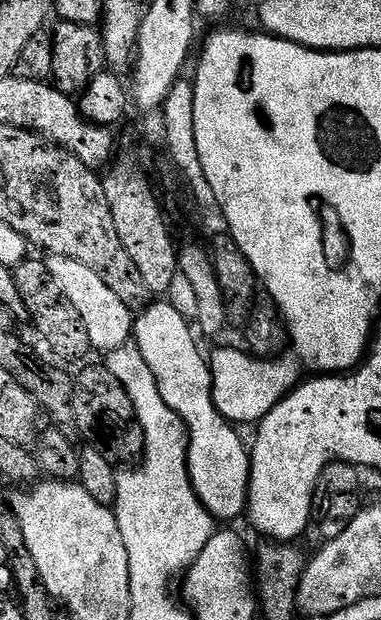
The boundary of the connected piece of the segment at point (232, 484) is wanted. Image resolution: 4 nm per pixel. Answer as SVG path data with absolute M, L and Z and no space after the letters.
M155 300L150 303L134 319L134 333L133 333L133 342L134 345L139 347L139 351L141 352L141 356L145 358L145 364L149 364L149 372L153 372L153 380L157 384L157 388L161 392L161 396L163 397L163 403L166 404L169 408L173 408L173 412L177 412L177 416L182 420L185 424L185 428L187 429L187 471L189 472L189 476L191 477L191 483L193 484L193 488L195 489L195 495L201 500L201 504L205 510L208 510L211 515L213 515L216 520L223 524L231 524L234 518L243 518L246 508L247 508L247 493L249 492L249 488L251 487L251 456L248 450L248 447L243 446L243 438L238 434L236 427L232 425L232 423L228 422L227 419L221 416L221 412L215 406L215 401L213 400L213 392L211 391L211 368L208 362L208 359L203 358L203 354L199 351L199 346L195 343L195 338L191 335L191 328L193 332L192 323L185 316L181 316L181 312L177 312L177 308L173 308L171 303L166 300Z

